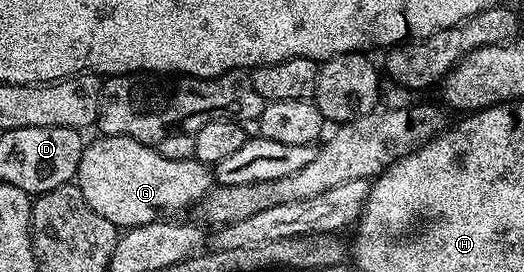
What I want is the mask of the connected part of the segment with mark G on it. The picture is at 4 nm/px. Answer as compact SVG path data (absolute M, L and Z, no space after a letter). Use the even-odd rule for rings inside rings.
M97 136L97 141L89 140L82 151L82 163L78 163L75 185L82 191L82 199L110 223L118 227L145 225L176 215L183 205L199 202L200 198L213 188L214 173L201 161L186 159L165 159L151 145L143 145L129 137Z

